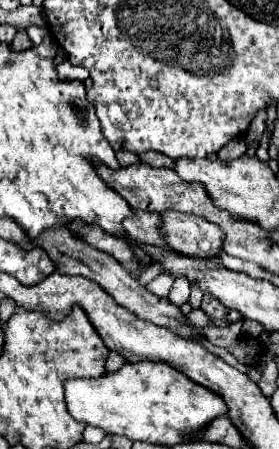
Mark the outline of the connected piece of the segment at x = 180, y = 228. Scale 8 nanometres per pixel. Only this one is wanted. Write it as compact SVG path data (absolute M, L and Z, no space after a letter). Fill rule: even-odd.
M164 211L160 215L160 229L164 241L172 251L196 257L216 257L222 251L224 233L214 223L200 219L198 215Z

